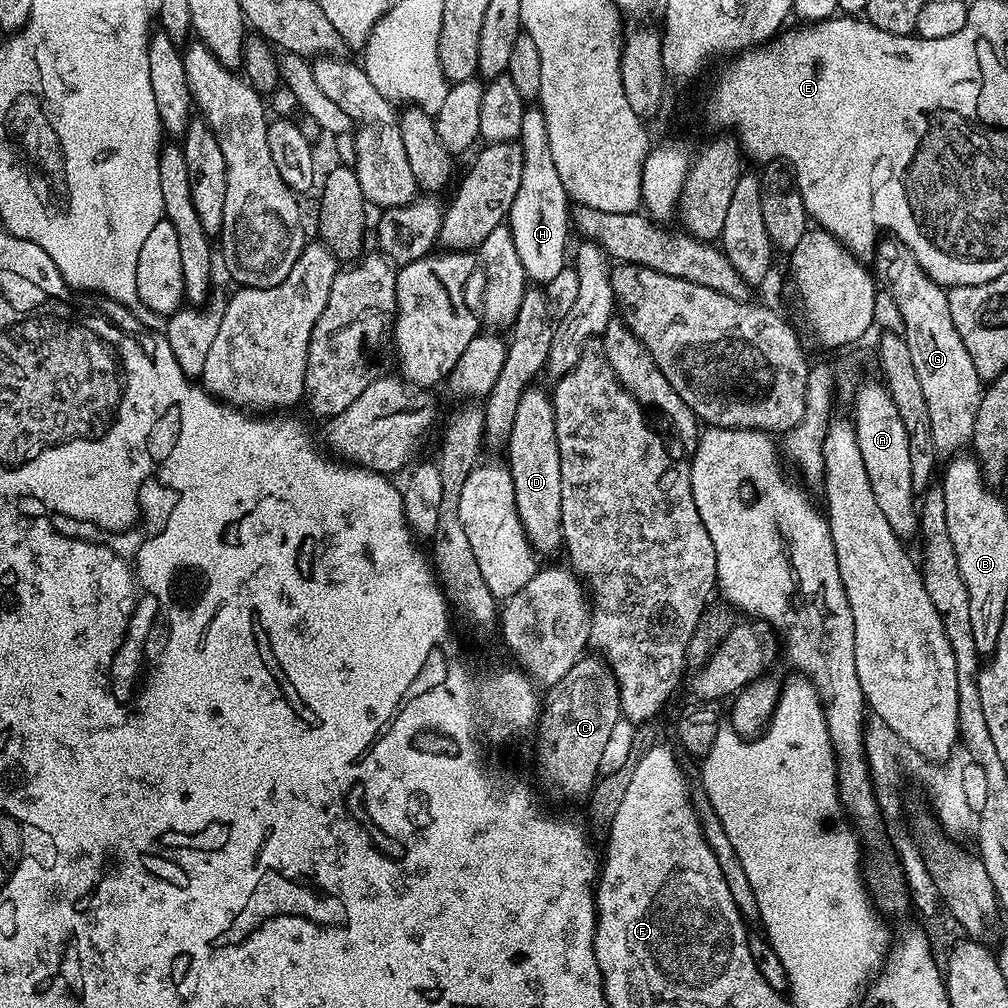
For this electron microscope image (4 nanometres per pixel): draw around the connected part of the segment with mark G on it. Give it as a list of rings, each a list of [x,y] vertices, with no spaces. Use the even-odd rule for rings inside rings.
[[[901,251],[901,256],[892,256],[884,268],[883,287],[898,302],[898,310],[902,313],[904,331],[902,333],[906,347],[914,361],[914,371],[918,374],[918,382],[922,385],[922,395],[926,397],[926,406],[930,409],[930,431],[934,434],[934,446],[937,453],[959,453],[972,443],[974,434],[974,418],[978,418],[978,406],[985,390],[978,370],[974,370],[974,362],[970,354],[966,354],[966,346],[954,326],[954,318],[950,318],[950,302],[945,285],[934,282],[918,266],[918,258],[910,251]]]

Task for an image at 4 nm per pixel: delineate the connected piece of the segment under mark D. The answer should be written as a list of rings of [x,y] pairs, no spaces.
[[[529,386],[519,396],[514,424],[506,445],[506,467],[511,474],[511,481],[514,482],[515,505],[523,532],[537,555],[544,556],[556,551],[559,553],[563,547],[562,480],[551,395],[536,387]]]

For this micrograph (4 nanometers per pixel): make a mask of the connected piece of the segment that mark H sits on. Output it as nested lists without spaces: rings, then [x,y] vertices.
[[[538,106],[525,107],[522,122],[524,123],[522,180],[518,194],[514,196],[514,202],[509,208],[506,223],[512,231],[518,258],[522,258],[522,266],[529,281],[547,282],[556,277],[558,270],[566,267],[564,255],[567,252],[569,255],[570,252],[570,246],[568,250],[570,199],[563,189],[561,179],[558,178],[557,167],[554,166],[553,155],[550,154],[543,110]]]

